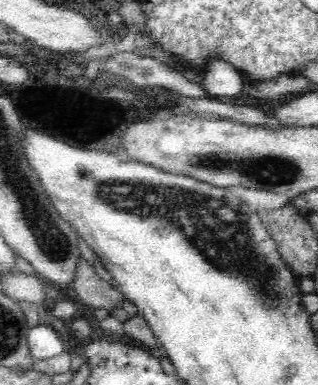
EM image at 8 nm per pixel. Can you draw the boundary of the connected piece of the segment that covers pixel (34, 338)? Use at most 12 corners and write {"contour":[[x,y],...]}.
{"contour":[[49,323],[29,329],[26,342],[33,362],[64,350]]}

